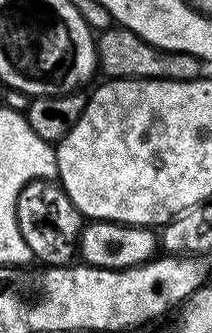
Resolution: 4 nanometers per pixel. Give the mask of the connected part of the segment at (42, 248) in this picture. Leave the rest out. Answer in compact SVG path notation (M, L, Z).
M42 179L28 183L18 194L17 219L19 231L22 233L23 239L31 247L31 253L37 263L41 262L41 265L45 267L64 267L74 262L79 251L83 216L79 209L75 209L71 197L67 197L67 193L60 185L53 181L45 182Z

